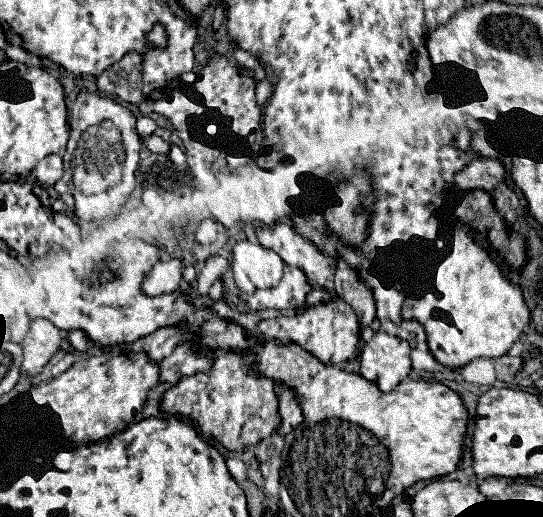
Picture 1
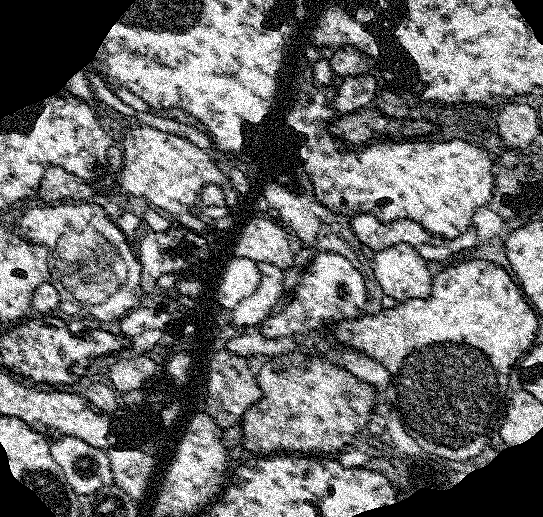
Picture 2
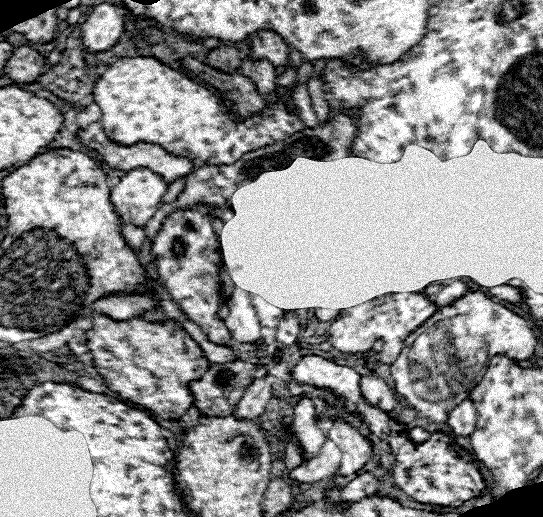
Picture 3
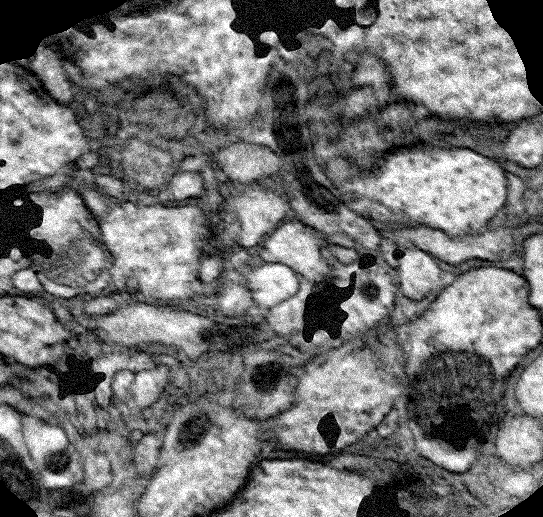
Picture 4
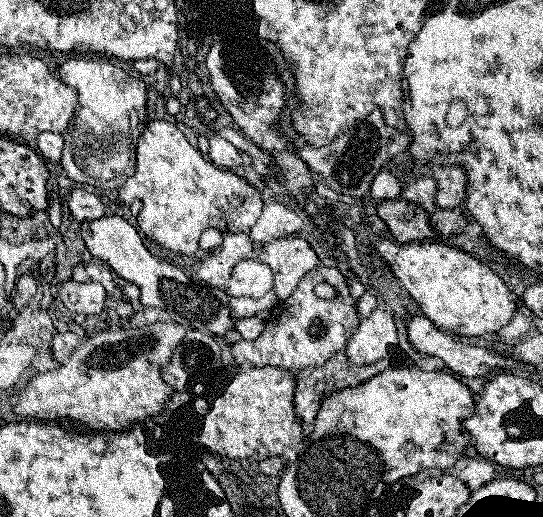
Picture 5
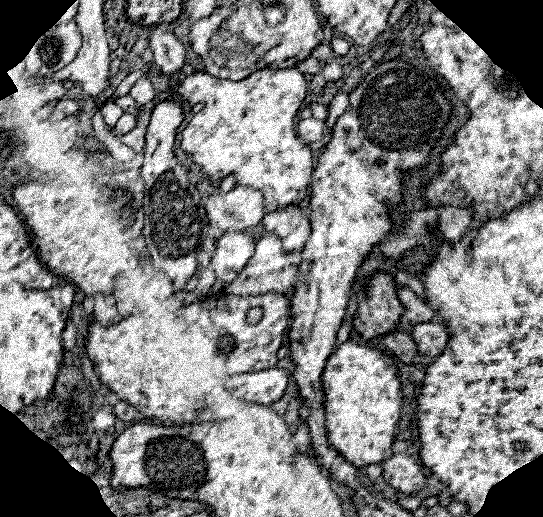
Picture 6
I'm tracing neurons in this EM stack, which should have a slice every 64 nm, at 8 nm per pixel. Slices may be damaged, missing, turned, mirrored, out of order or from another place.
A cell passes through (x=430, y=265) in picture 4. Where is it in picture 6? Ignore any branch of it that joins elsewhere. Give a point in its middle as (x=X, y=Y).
(x=264, y=388)

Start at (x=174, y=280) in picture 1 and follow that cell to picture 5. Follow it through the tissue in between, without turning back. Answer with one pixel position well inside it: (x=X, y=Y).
(x=83, y=298)

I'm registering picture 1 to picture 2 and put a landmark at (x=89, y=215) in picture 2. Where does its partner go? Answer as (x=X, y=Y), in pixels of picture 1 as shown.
(x=126, y=116)

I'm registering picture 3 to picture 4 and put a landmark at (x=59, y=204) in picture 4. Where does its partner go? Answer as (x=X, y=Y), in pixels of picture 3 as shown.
(x=484, y=304)

